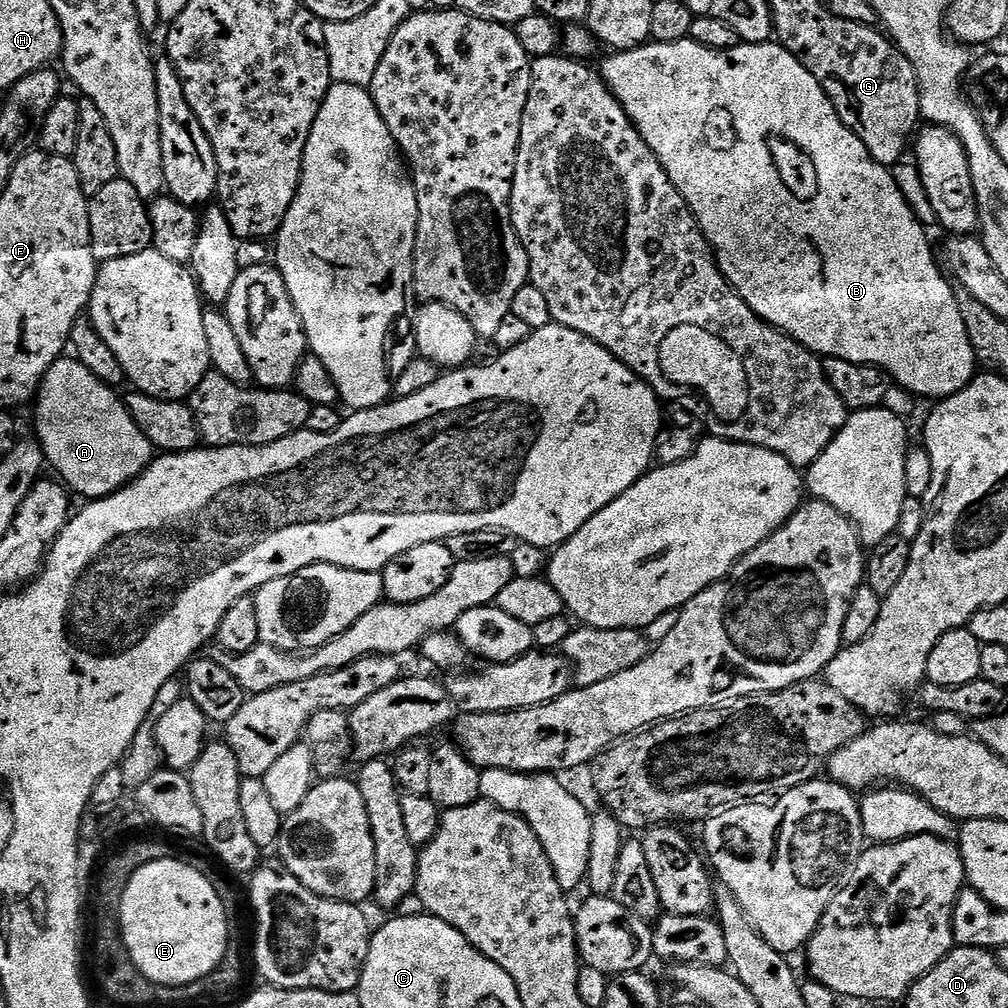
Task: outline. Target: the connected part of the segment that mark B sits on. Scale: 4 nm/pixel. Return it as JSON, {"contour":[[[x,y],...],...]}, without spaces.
{"contour":[[[692,39],[679,40],[669,44],[649,42],[629,52],[616,52],[602,67],[604,83],[611,88],[613,95],[632,119],[632,125],[640,131],[640,137],[650,146],[658,162],[666,170],[670,182],[682,194],[688,209],[696,217],[700,233],[708,239],[708,244],[716,253],[716,264],[721,274],[727,278],[732,289],[738,293],[771,327],[796,341],[802,348],[815,352],[821,358],[833,356],[855,364],[870,364],[882,368],[904,391],[917,398],[936,396],[943,398],[961,392],[977,375],[978,365],[974,346],[966,334],[962,314],[956,301],[953,285],[948,285],[946,277],[936,265],[932,244],[924,233],[922,225],[916,221],[906,197],[900,193],[896,180],[885,165],[874,162],[866,146],[840,120],[830,98],[822,90],[818,78],[794,58],[778,42],[767,44],[746,44],[719,52],[702,46]]]}

